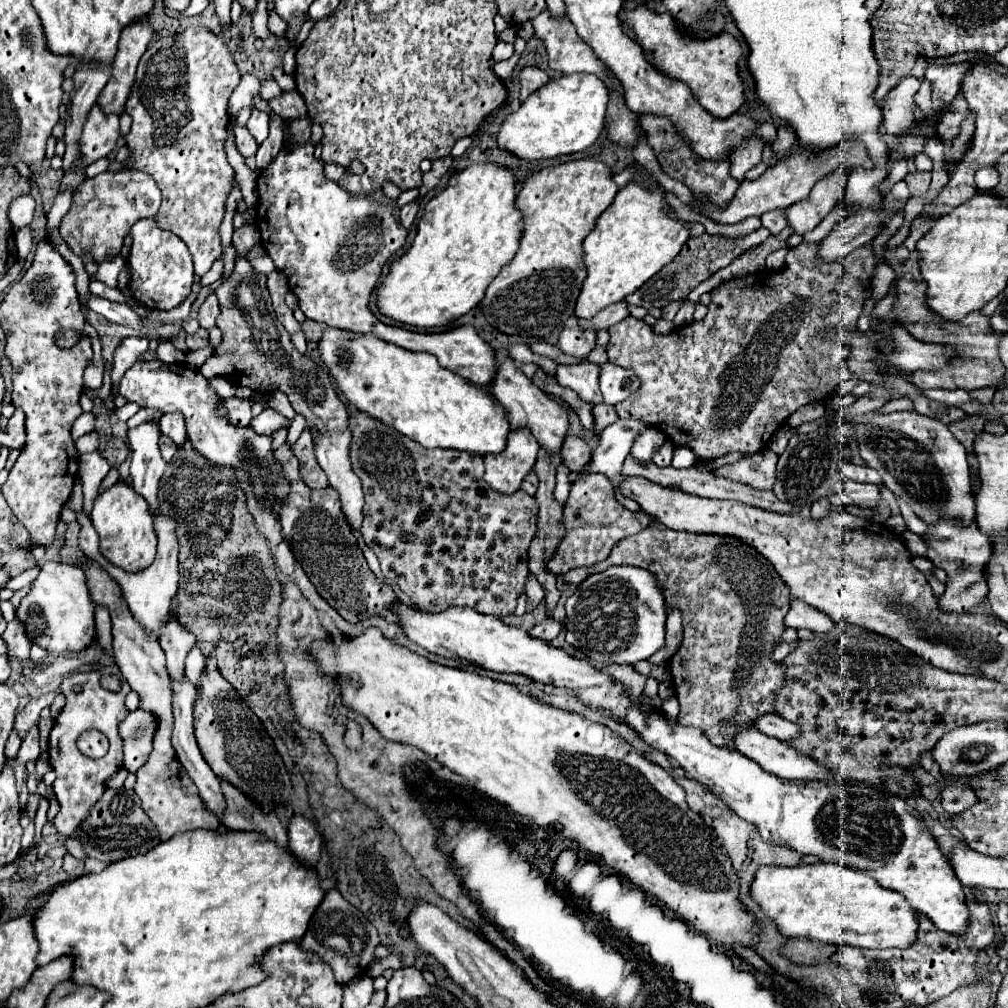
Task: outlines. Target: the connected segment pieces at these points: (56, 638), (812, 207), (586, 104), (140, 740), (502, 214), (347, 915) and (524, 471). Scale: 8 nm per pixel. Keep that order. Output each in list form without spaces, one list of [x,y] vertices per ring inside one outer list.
[[[46,561],[38,579],[32,583],[32,591],[22,599],[16,615],[24,621],[28,637],[46,651],[80,653],[96,639],[94,603],[90,601],[82,569],[74,565]]]
[[[850,169],[828,173],[812,187],[804,201],[798,201],[786,209],[788,225],[794,227],[794,233],[804,235],[812,231],[834,209],[846,189],[846,173],[850,173]]]
[[[588,73],[562,75],[530,93],[520,109],[502,121],[496,135],[498,149],[528,161],[554,159],[560,155],[584,151],[600,137],[604,129],[606,105],[608,91],[598,77]]]
[[[144,709],[130,711],[128,717],[118,725],[122,745],[124,745],[124,769],[136,773],[150,755],[154,741],[154,715]]]
[[[476,163],[460,171],[454,185],[446,187],[440,195],[428,201],[424,215],[418,221],[418,233],[412,247],[390,265],[388,275],[378,287],[378,311],[384,317],[404,325],[434,329],[446,327],[474,309],[482,301],[490,281],[500,273],[504,265],[514,259],[518,251],[522,235],[522,213],[516,209],[514,199],[516,183],[508,169],[494,163]]]
[[[332,889],[316,909],[306,935],[300,939],[300,945],[318,953],[322,961],[332,967],[336,981],[344,985],[354,977],[366,973],[368,965],[374,961],[374,949],[380,945],[380,937],[376,933],[376,927],[364,917],[364,913],[350,905],[336,889]]]
[[[528,429],[510,431],[506,449],[498,455],[488,455],[484,459],[484,481],[498,493],[516,493],[524,477],[532,471],[538,449],[540,445],[538,441],[534,441]]]

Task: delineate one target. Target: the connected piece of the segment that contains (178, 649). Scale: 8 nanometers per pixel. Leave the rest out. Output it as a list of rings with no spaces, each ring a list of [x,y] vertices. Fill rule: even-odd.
[[[174,597],[174,601],[170,603],[168,623],[162,627],[162,633],[160,633],[160,645],[166,653],[170,677],[182,679],[184,677],[184,659],[186,659],[190,647],[196,643],[196,637],[176,621],[176,617],[174,617],[176,605],[178,605],[178,601]]]

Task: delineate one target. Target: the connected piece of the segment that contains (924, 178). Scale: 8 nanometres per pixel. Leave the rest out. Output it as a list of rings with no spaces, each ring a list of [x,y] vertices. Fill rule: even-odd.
[[[914,171],[914,173],[908,173],[904,177],[904,181],[906,181],[908,189],[910,189],[910,195],[926,193],[928,187],[930,187],[930,179],[932,179],[930,171]]]

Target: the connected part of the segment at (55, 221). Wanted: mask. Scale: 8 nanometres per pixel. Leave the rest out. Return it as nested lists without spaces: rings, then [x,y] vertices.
[[[66,189],[66,193],[58,193],[58,197],[56,197],[56,201],[48,213],[48,227],[50,229],[60,227],[60,221],[68,213],[70,205],[72,205],[72,189]]]

